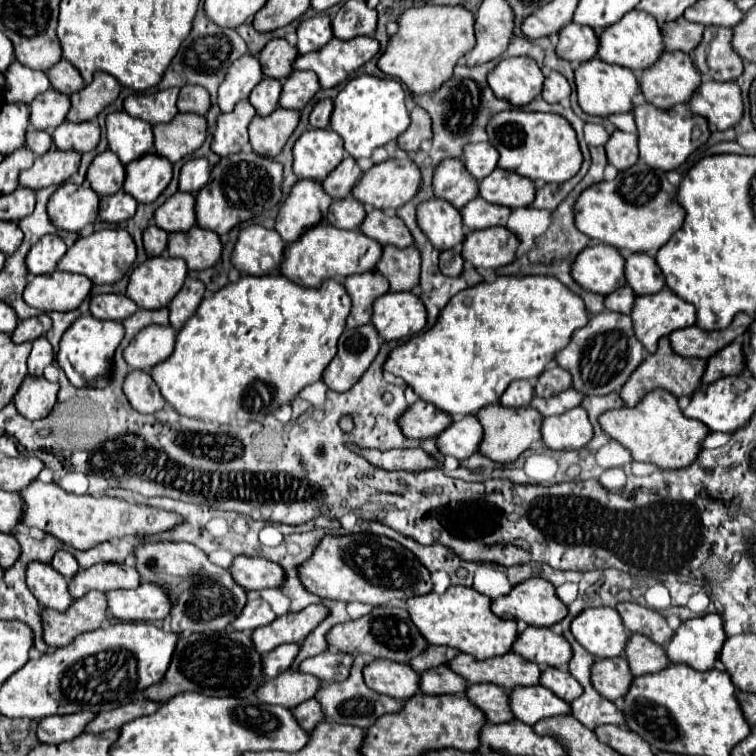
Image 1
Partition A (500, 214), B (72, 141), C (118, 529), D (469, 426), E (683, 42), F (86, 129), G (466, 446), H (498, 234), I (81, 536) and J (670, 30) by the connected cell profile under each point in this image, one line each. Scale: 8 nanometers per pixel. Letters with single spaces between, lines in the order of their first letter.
A
B F
C I
D G
E J
H

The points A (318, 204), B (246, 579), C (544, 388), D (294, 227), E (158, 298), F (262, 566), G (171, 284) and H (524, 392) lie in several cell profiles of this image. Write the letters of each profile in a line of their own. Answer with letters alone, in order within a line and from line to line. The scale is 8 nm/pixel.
A D
B F
C
E G
H

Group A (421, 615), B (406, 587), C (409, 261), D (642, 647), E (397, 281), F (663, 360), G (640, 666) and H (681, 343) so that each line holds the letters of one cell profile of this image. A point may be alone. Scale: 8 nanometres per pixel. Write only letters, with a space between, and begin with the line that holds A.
A
B
C E
D G
F
H

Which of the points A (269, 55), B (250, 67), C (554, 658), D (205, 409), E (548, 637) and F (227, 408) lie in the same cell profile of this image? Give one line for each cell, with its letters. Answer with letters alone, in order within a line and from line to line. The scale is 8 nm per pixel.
A
B
C E
D F

